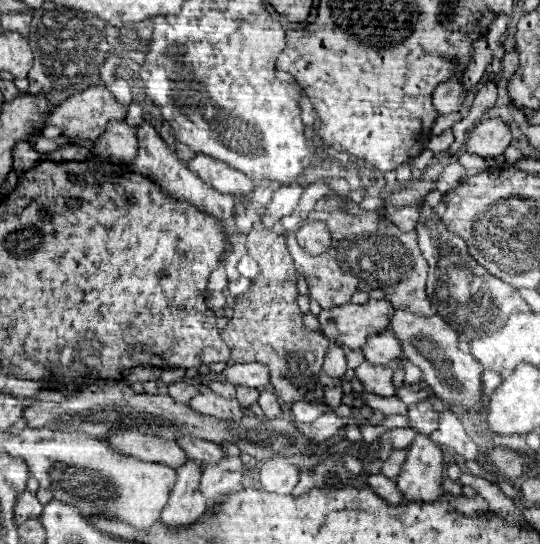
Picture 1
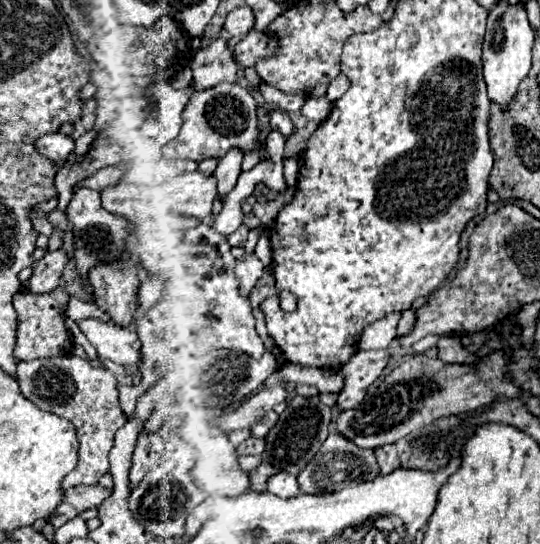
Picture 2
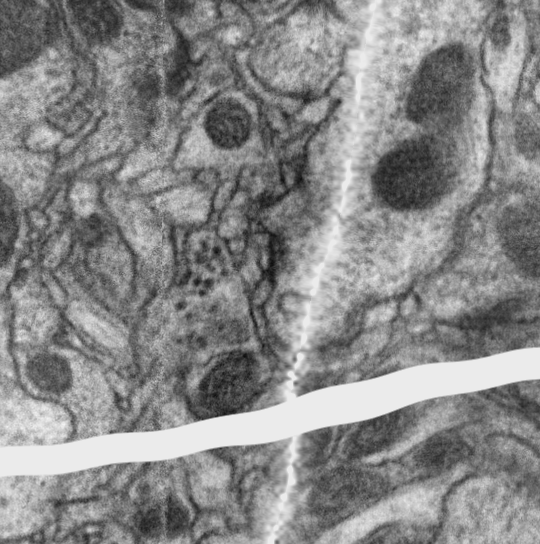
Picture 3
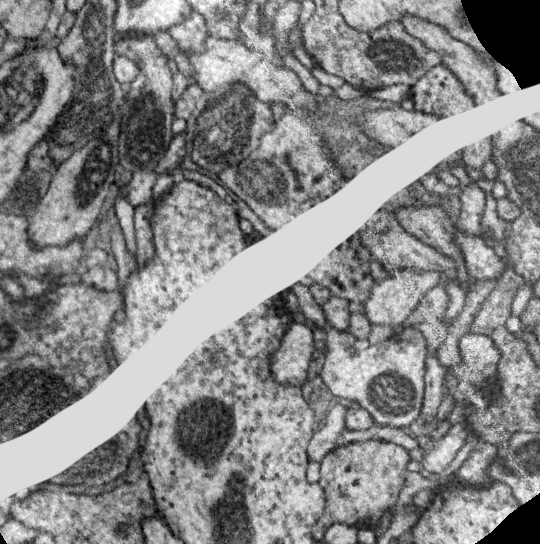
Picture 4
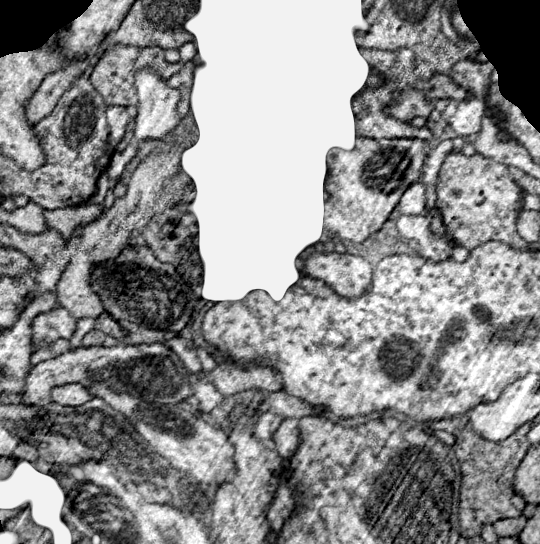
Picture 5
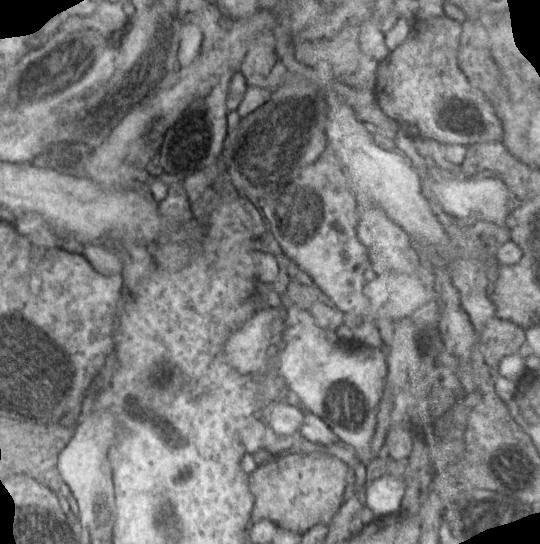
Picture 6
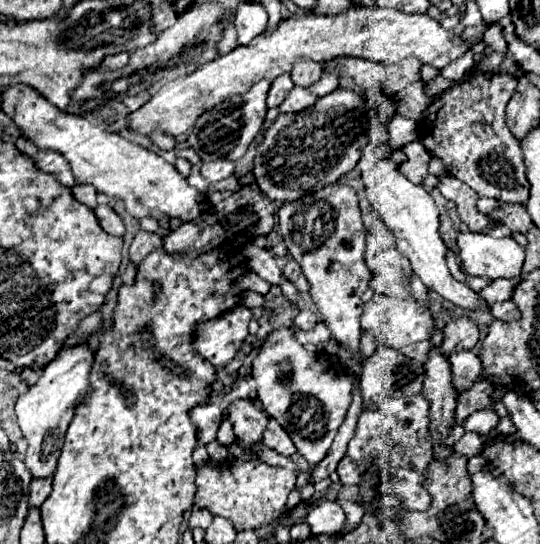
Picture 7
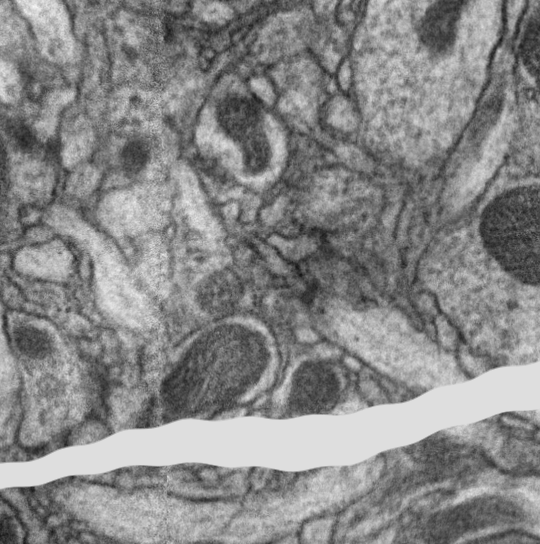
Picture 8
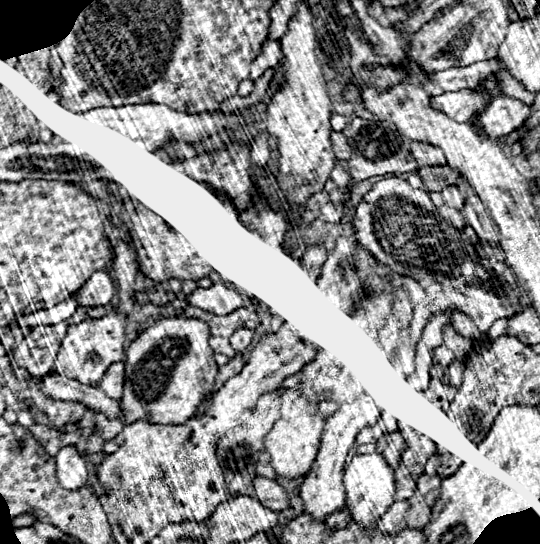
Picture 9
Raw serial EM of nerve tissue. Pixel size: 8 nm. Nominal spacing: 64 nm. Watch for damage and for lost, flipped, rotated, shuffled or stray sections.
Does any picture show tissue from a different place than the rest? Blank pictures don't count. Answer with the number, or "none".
1

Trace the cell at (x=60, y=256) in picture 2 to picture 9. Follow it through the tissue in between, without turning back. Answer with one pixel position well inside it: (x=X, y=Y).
(x=271, y=494)

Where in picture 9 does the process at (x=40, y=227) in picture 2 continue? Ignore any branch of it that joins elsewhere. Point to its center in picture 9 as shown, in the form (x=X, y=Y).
(x=335, y=520)

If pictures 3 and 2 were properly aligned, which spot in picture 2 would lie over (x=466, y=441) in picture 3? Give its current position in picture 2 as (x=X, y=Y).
(x=463, y=429)

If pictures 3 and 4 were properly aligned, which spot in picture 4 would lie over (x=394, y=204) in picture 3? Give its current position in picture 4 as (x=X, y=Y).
(x=203, y=398)

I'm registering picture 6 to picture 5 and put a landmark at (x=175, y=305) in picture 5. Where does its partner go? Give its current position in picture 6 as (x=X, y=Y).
(x=256, y=173)

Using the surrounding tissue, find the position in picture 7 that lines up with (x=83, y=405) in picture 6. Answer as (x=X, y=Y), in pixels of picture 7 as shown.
(x=56, y=354)

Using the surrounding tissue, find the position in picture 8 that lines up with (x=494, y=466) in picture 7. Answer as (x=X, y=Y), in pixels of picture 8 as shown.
(x=48, y=47)

